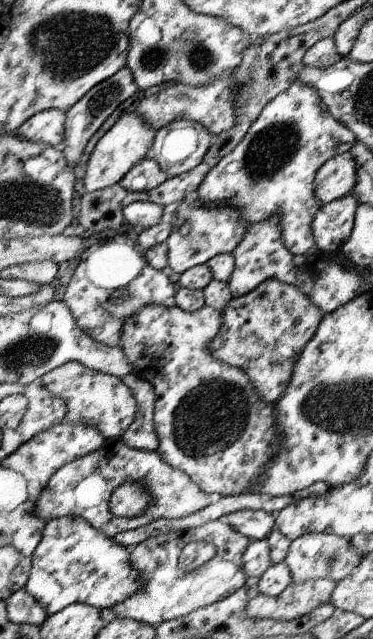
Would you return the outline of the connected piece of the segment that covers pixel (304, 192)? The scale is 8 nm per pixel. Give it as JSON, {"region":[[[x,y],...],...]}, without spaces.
{"region":[[[301,81],[295,82],[267,104],[246,138],[209,172],[195,195],[205,202],[209,209],[228,207],[238,212],[239,220],[246,226],[270,219],[271,215],[279,213],[282,239],[286,247],[295,256],[317,254],[319,248],[314,240],[313,222],[321,206],[316,197],[316,176],[330,159],[350,151],[357,142],[355,133],[335,118],[315,88]]]}

